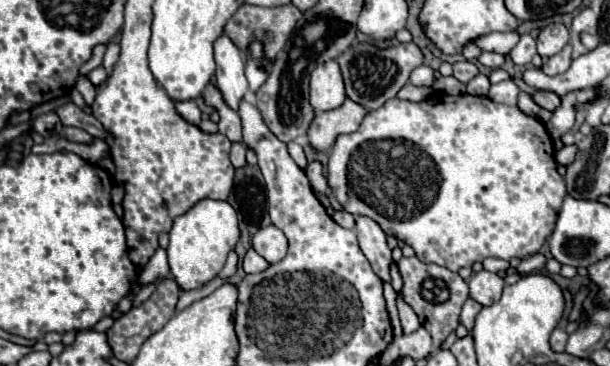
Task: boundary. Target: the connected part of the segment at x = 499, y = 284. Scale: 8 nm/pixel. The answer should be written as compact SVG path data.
M480 271L474 273L470 279L470 297L480 305L492 305L500 299L504 289L504 279L498 273Z

